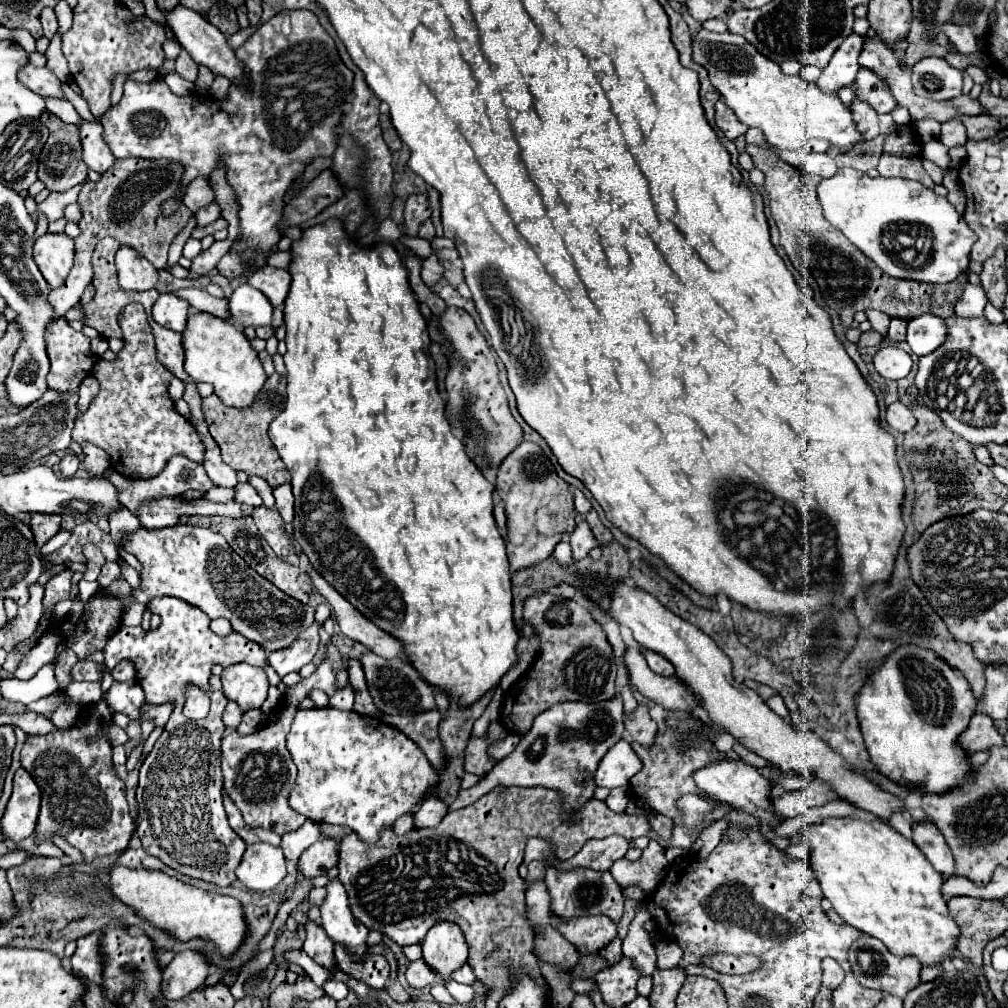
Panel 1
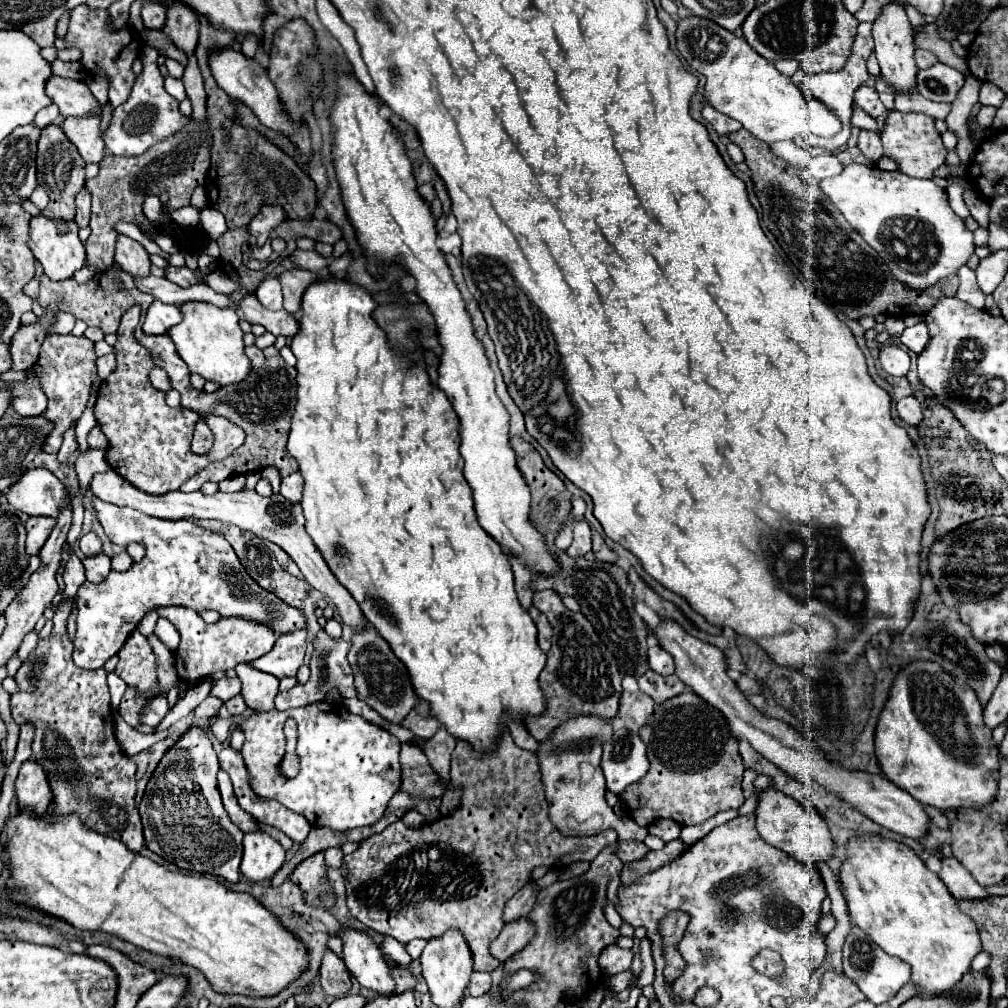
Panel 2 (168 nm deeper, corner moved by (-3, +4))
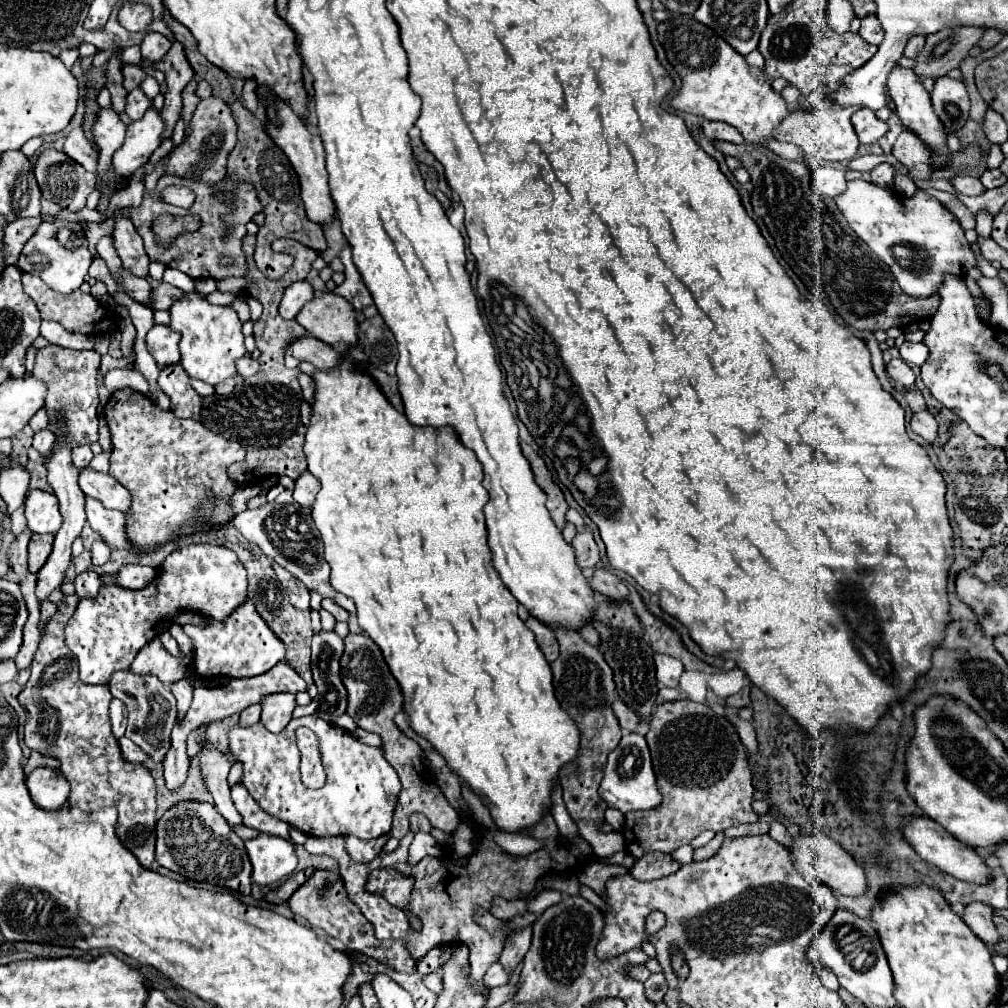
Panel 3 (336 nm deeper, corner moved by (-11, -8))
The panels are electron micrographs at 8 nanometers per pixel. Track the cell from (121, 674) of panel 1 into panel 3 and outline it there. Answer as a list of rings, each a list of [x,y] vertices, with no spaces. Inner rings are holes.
[[[113,700],[109,706],[109,720],[111,720],[111,732],[121,738],[125,734],[125,706],[121,700]]]

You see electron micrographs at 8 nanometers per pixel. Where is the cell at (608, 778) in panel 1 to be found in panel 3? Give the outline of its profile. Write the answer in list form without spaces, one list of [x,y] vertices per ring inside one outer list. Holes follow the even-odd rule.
[[[633,732],[621,738],[619,746],[611,752],[605,768],[605,776],[599,786],[599,796],[607,802],[609,808],[617,808],[623,814],[637,810],[651,810],[663,802],[663,796],[657,788],[657,778],[651,764],[651,754],[647,742],[641,734]]]

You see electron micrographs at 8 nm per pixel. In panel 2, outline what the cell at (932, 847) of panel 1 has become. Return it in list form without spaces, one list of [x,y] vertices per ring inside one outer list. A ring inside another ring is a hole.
[[[941,858],[941,870],[939,878],[945,882],[949,892],[961,900],[961,898],[987,898],[989,892],[975,882],[971,872],[963,868],[963,864],[957,858]]]

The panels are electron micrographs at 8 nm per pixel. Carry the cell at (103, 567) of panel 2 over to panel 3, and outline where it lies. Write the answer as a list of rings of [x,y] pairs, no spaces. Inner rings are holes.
[[[87,570],[87,572],[81,572],[75,576],[75,594],[81,596],[81,598],[91,598],[99,592],[101,588],[101,580],[99,580],[99,574],[93,572],[93,570]]]

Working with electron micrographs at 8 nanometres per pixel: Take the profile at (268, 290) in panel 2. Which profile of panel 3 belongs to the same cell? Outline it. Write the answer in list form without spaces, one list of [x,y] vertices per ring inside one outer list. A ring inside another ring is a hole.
[[[299,280],[295,284],[291,284],[285,294],[283,294],[283,300],[281,300],[281,306],[279,306],[279,314],[287,320],[295,318],[299,314],[299,310],[303,308],[303,304],[307,304],[311,298],[313,298],[313,286],[307,282],[307,280]]]

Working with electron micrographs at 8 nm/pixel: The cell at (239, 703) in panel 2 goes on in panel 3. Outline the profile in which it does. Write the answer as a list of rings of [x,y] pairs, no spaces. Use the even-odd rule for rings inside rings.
[[[253,704],[253,706],[247,706],[243,712],[241,712],[241,720],[239,724],[241,726],[253,726],[257,724],[261,718],[261,704]]]

